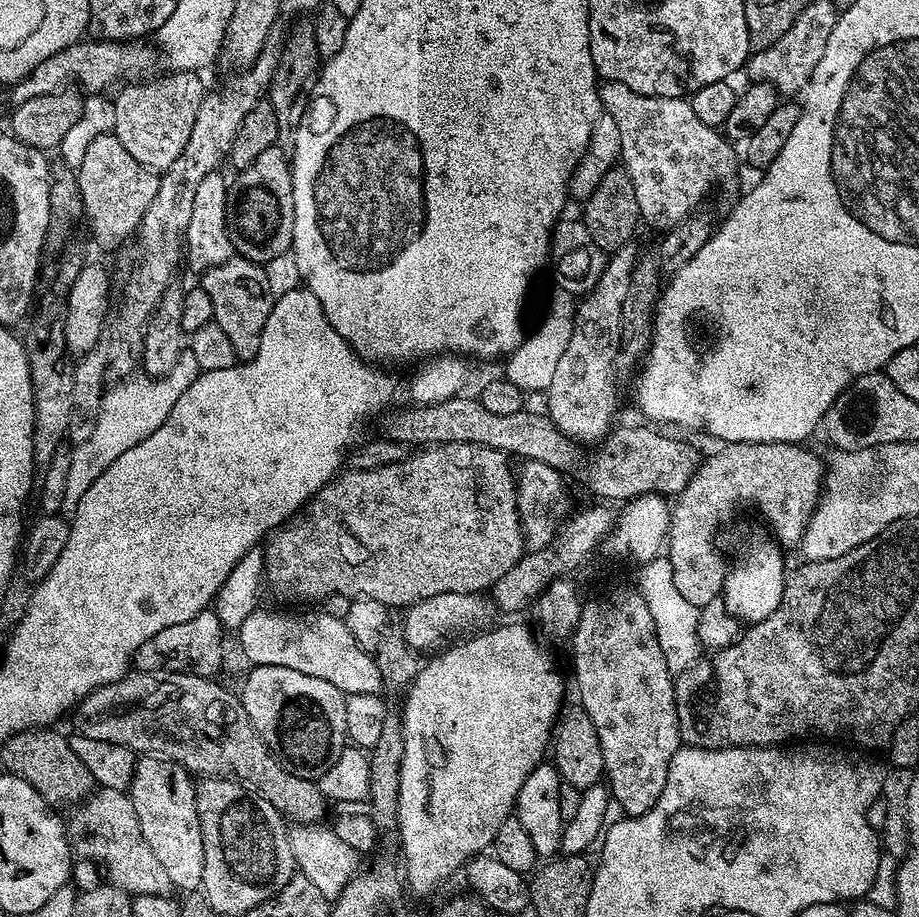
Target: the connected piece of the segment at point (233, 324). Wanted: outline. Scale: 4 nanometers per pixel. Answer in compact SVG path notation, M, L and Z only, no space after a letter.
M233 254L222 266L206 270L198 280L199 287L206 290L210 303L214 305L213 321L222 326L226 338L230 338L234 345L237 357L244 362L258 354L262 330L266 326L266 318L270 318L274 303L272 284L264 272L267 272L265 265L255 264L245 256Z

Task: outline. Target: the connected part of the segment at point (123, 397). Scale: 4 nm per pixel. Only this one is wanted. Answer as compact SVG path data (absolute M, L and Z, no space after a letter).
M191 350L181 351L180 360L174 362L174 366L165 376L153 378L147 374L136 374L127 380L122 380L111 385L110 390L105 391L100 397L100 409L98 410L98 422L94 426L94 434L86 438L86 442L75 445L72 448L70 458L70 472L66 477L65 502L63 511L71 514L78 510L78 502L82 494L98 477L114 458L126 454L126 450L134 450L142 438L150 438L162 422L174 410L174 402L182 398L182 390L190 386L201 373L198 362Z

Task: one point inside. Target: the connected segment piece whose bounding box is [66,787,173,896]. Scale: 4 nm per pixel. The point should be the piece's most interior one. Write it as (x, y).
(104, 828)

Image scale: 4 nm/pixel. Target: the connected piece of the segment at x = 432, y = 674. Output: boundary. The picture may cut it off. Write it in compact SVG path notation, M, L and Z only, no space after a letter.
M504 624L501 628L492 628L481 636L472 636L461 644L453 646L449 652L436 656L432 661L421 667L418 675L408 685L404 696L404 712L399 713L402 726L404 749L402 750L402 768L398 782L398 802L396 803L396 828L400 832L400 844L404 847L404 866L402 872L406 877L407 887L413 888L420 896L428 896L447 876L459 873L464 865L474 856L487 853L492 847L494 838L498 834L498 826L506 822L506 818L513 815L516 799L522 790L522 782L545 759L544 751L549 751L550 741L554 736L554 729L562 705L565 703L564 680L552 669L552 656L532 637L528 628L520 624Z

